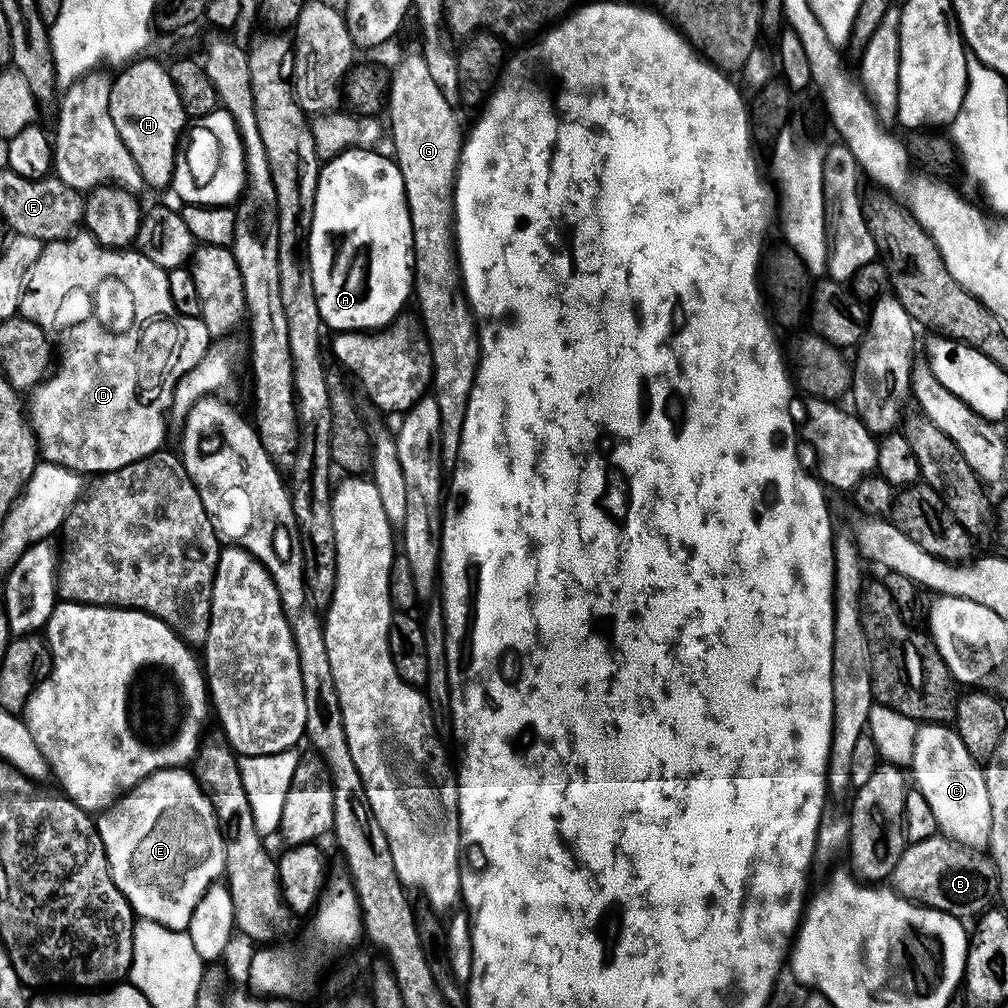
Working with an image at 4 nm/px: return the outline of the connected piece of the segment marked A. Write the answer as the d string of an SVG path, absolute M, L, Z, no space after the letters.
M376 150L344 152L320 169L306 255L323 327L333 328L336 334L368 332L387 325L401 315L400 307L407 302L408 296L410 300L414 292L416 247L406 186L395 159L388 157L387 160L378 153Z

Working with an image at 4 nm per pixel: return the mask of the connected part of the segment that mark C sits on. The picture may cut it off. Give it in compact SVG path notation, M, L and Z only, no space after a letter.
M928 724L919 729L910 772L916 775L915 787L925 796L931 819L953 844L976 850L992 843L992 811L988 777L981 761L966 750L955 727Z

